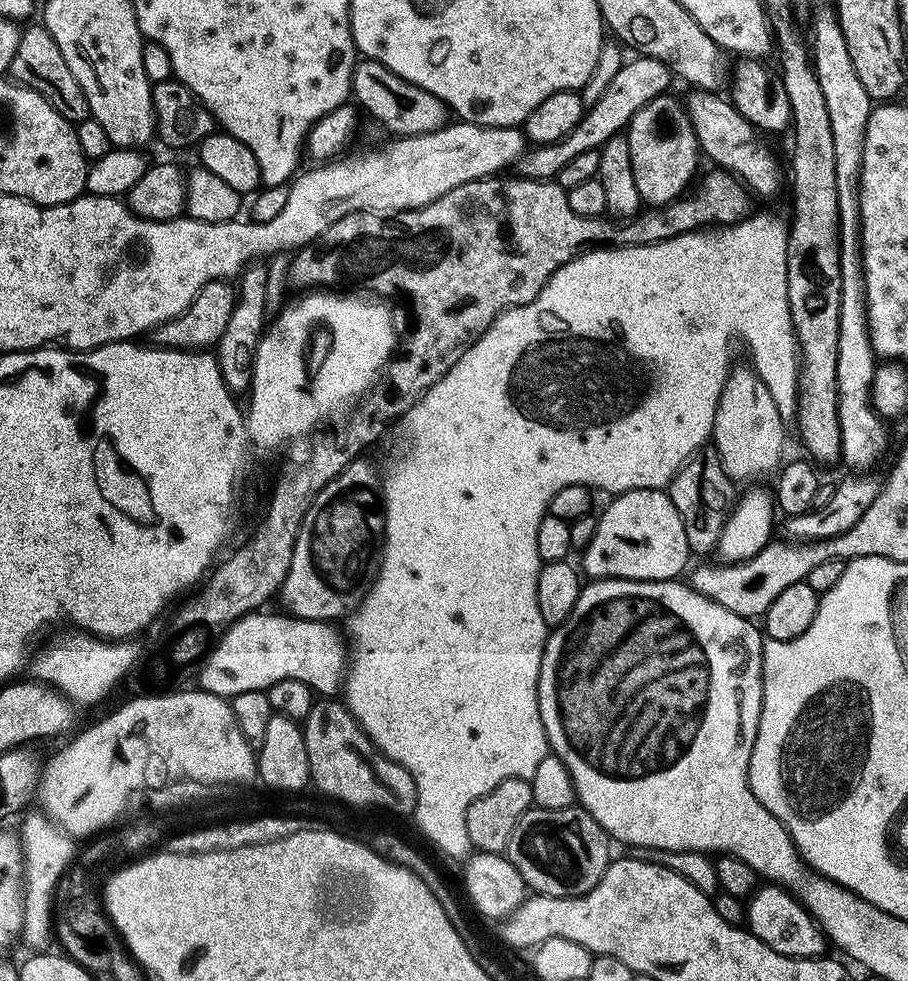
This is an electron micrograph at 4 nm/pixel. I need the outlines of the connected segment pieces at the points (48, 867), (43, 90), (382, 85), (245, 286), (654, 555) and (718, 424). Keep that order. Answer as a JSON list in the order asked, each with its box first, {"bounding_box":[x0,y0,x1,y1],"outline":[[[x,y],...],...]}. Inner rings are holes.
[{"bounding_box":[18,811,77,950],"outline":[[[43,811],[32,812],[18,828],[20,848],[24,852],[24,917],[22,918],[22,940],[32,950],[44,950],[54,940],[54,897],[56,883],[68,870],[77,855],[77,841],[69,836],[59,824],[54,823]]]},{"bounding_box":[8,22,90,126],"outline":[[[40,22],[31,24],[29,23],[27,25],[29,28],[25,27],[20,33],[18,50],[14,50],[14,58],[8,67],[11,79],[42,94],[42,98],[46,98],[46,102],[50,102],[50,106],[54,106],[54,110],[62,114],[62,118],[69,120],[73,126],[78,125],[90,116],[86,94],[82,94],[82,86],[78,86],[78,78],[70,74],[70,66],[66,66],[66,58],[62,58],[62,50],[58,50],[58,42],[50,38],[50,30],[46,30]]]},{"bounding_box":[352,59,448,136],"outline":[[[365,59],[359,61],[352,72],[352,96],[359,107],[380,124],[382,124],[391,135],[418,136],[422,133],[437,132],[448,122],[448,109],[429,91],[422,90],[412,83],[398,79],[388,69],[375,60]]]},{"bounding_box":[214,262,270,394],"outline":[[[260,262],[248,265],[238,278],[236,289],[234,313],[230,314],[229,325],[216,345],[214,355],[228,390],[234,394],[242,394],[251,387],[253,358],[266,328],[266,296],[270,294],[267,265]]]},{"bounding_box":[582,488,690,580],"outline":[[[635,488],[629,492],[619,493],[608,504],[608,509],[604,513],[599,513],[596,521],[596,529],[594,530],[594,538],[590,538],[590,542],[582,549],[582,556],[584,556],[584,568],[582,564],[582,572],[585,577],[593,580],[609,580],[610,578],[622,578],[623,580],[674,580],[681,574],[680,571],[684,568],[684,563],[690,559],[690,551],[686,542],[686,533],[682,526],[682,518],[675,509],[674,503],[668,496],[667,491],[658,488]]]},{"bounding_box":[710,366,786,482],"outline":[[[748,366],[738,368],[728,373],[728,381],[724,384],[714,414],[710,440],[721,456],[722,466],[728,476],[736,482],[756,482],[759,476],[771,477],[781,467],[786,420],[780,415],[774,394],[770,394],[757,372]]]}]

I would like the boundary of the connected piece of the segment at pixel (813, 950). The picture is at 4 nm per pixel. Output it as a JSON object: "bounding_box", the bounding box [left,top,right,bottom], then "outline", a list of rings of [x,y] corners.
{"bounding_box":[746,883,825,960],"outline":[[[761,883],[756,891],[747,897],[746,927],[762,942],[766,942],[766,946],[770,946],[770,950],[783,956],[815,960],[825,955],[824,929],[817,924],[800,901],[795,899],[788,889],[781,888],[779,884]]]}

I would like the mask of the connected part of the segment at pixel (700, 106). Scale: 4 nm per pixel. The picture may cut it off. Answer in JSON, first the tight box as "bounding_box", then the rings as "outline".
{"bounding_box":[686,90,780,197],"outline":[[[692,90],[689,93],[688,100],[686,99],[686,107],[696,131],[696,140],[700,143],[701,153],[707,159],[709,156],[715,167],[733,172],[757,197],[778,195],[780,192],[780,164],[776,161],[775,154],[759,140],[758,137],[760,136],[757,130],[738,112],[731,99],[724,97],[723,100],[722,97],[716,96],[720,94],[712,90]]]}

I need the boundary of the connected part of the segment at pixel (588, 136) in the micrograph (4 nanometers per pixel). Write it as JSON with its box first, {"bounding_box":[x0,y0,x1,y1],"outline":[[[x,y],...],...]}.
{"bounding_box":[514,55,674,180],"outline":[[[637,55],[635,59],[632,61],[629,59],[622,64],[618,74],[614,75],[606,87],[602,98],[592,109],[585,111],[582,119],[574,126],[574,130],[570,130],[570,134],[555,140],[553,144],[531,147],[521,155],[514,165],[515,175],[531,180],[555,180],[558,170],[562,170],[566,162],[570,162],[585,150],[601,149],[608,139],[627,129],[634,114],[638,114],[638,110],[642,110],[646,102],[665,95],[669,91],[668,83],[674,80],[672,69],[660,60],[655,60],[653,56]]]}

